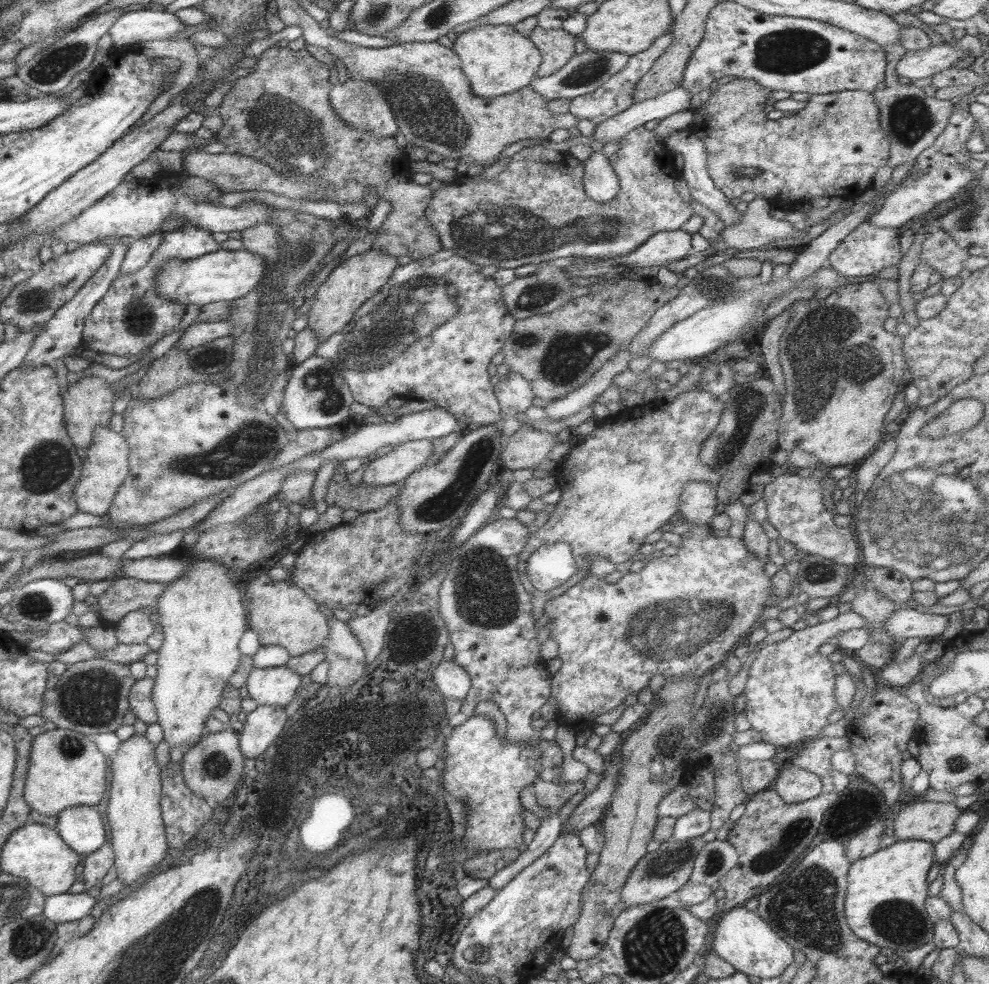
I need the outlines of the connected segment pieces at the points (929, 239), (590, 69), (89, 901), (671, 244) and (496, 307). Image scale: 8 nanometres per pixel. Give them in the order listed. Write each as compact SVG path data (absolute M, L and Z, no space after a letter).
M945 231L926 234L920 256L921 263L928 264L936 272L940 272L943 279L959 276L966 268L965 262L970 258L970 252L960 248Z
M587 49L582 53L575 53L574 56L560 70L532 79L529 84L534 92L541 94L546 100L576 98L588 94L603 85L613 74L620 72L624 66L628 64L630 55L622 52L598 52L596 50Z
M90 891L78 894L55 894L47 897L43 915L56 924L70 922L90 915L96 904L99 904L98 896Z
M679 229L654 234L633 253L626 254L626 258L620 260L622 266L630 269L650 269L652 266L667 266L692 254L692 234Z
M444 248L426 259L399 265L388 283L378 294L364 301L342 331L319 343L315 355L335 364L345 375L353 399L362 405L388 407L392 396L406 398L408 403L417 399L433 400L438 407L453 414L463 428L503 422L507 413L490 383L488 366L494 354L501 351L510 338L516 318L503 301L502 287L492 276L481 274L481 269Z

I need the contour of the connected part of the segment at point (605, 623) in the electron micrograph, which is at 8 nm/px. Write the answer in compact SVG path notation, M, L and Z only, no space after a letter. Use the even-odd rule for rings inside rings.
M698 481L688 482L684 486L684 490L682 490L679 496L678 513L682 521L691 524L691 529L681 536L682 544L679 547L678 554L674 556L663 554L660 557L654 557L652 561L645 564L643 569L636 573L629 572L624 574L616 583L607 583L604 579L589 574L578 582L578 584L566 590L564 594L558 596L558 598L552 597L549 601L545 602L544 614L549 618L549 623L547 624L549 638L558 643L558 658L562 659L562 666L552 677L551 682L551 696L556 700L556 704L559 705L557 710L557 720L560 720L559 726L566 726L566 728L574 730L576 734L587 728L594 729L596 726L594 722L596 717L622 705L624 700L626 700L626 696L637 695L643 689L646 689L649 686L649 681L655 675L674 678L674 680L682 677L686 678L686 680L688 680L688 677L701 678L707 671L714 668L718 662L725 660L730 653L738 652L738 640L748 637L752 634L753 628L762 624L764 618L761 617L761 614L766 606L777 606L784 609L798 604L796 603L796 596L788 595L782 598L772 592L772 579L764 573L764 566L769 562L768 559L759 559L757 556L754 556L744 544L743 539L730 536L716 537L712 534L714 528L711 525L711 519L716 514L716 506L719 503L716 490L715 486Z

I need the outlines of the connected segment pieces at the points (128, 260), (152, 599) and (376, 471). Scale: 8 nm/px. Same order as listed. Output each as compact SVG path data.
M160 230L150 234L150 237L146 236L146 238L133 240L126 252L119 276L130 275L142 269L152 259L155 250L162 244L162 238L164 238L164 232Z
M117 576L111 586L98 597L99 613L103 622L112 625L132 611L156 603L166 585L144 582L137 578Z
M431 439L398 444L386 455L369 463L361 483L370 486L403 485L410 473L427 462L432 449Z

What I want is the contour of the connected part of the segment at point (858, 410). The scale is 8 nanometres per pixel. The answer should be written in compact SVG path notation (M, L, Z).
M875 282L860 283L846 283L834 289L829 296L824 299L800 299L790 306L791 319L787 323L786 331L780 339L779 357L783 368L784 378L786 379L786 396L783 400L783 413L779 418L779 448L782 450L792 451L796 448L802 449L806 453L810 453L813 457L816 457L821 467L832 468L835 466L856 466L862 461L868 454L874 451L874 448L881 442L882 438L880 432L882 432L882 422L888 414L888 410L892 408L892 402L894 402L894 396L896 392L902 390L904 386L904 370L907 368L905 363L905 356L903 355L903 338L895 336L894 334L887 332L884 329L884 321L890 317L890 304L886 302L882 292Z

